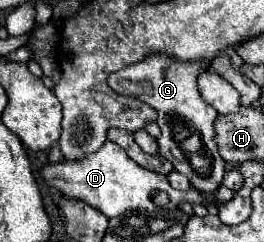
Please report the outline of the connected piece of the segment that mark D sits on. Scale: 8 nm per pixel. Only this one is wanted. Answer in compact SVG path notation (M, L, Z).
M105 141L105 145L97 151L87 155L85 159L79 161L59 161L59 163L47 163L41 169L41 177L45 179L45 183L53 189L57 189L65 199L75 199L75 201L83 201L87 205L91 205L93 209L101 211L105 217L117 217L121 213L127 211L155 211L155 203L153 203L153 195L157 191L163 191L169 195L169 207L177 207L181 201L189 201L191 205L205 205L205 199L199 195L199 191L195 189L187 189L187 191L175 191L165 175L159 175L155 171L143 169L141 165L137 165L127 153L125 149L121 149L117 143L113 141Z

